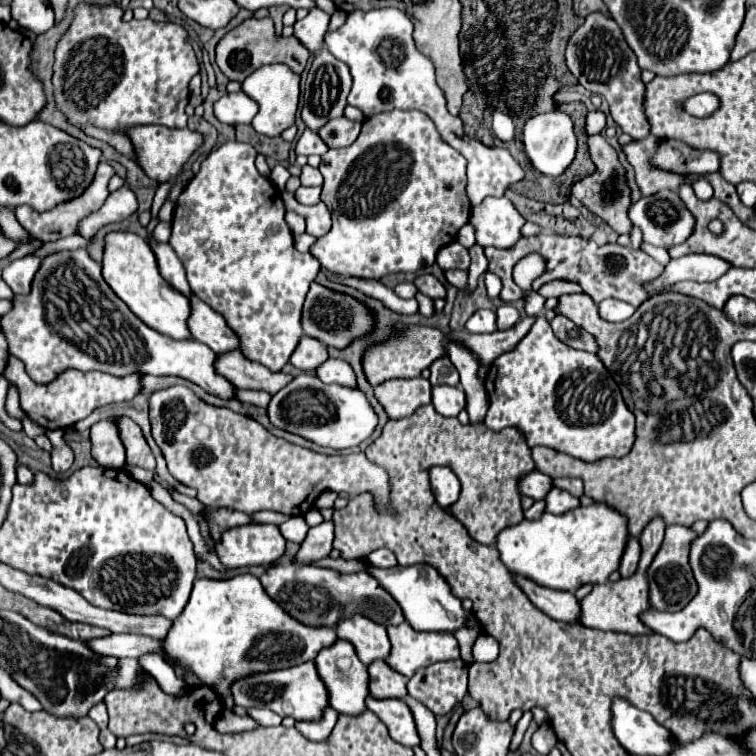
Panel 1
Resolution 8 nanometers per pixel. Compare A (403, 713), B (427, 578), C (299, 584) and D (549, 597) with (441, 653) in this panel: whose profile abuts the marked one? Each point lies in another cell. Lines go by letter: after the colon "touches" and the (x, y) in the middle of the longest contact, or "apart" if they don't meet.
A: apart
B: touches (426, 630)
C: touches (396, 624)
D: apart

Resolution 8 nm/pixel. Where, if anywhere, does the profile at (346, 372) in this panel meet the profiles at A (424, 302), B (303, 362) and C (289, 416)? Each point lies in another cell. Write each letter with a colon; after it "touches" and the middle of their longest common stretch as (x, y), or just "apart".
A: apart
B: touches (321, 364)
C: touches (333, 383)

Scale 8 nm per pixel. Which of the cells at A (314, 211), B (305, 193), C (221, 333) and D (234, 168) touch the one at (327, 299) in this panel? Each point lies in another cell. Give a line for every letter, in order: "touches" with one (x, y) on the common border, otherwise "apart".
A: apart
B: apart
C: apart
D: touches (302, 306)

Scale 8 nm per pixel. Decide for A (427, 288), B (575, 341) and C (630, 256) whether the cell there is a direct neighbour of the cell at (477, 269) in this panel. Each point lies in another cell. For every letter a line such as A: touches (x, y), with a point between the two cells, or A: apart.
A: apart
B: apart
C: touches (486, 259)

